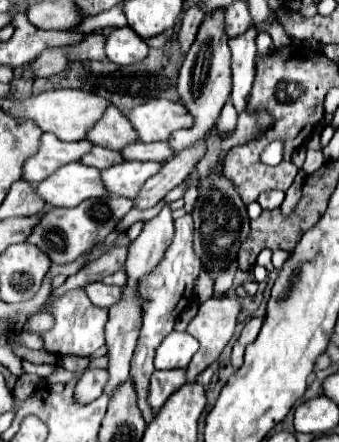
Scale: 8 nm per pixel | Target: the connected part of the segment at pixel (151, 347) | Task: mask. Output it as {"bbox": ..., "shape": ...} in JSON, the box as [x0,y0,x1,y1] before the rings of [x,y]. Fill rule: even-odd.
{"bbox":[130,214,200,423],"shape":[[[186,214],[174,221],[175,233],[172,245],[168,247],[164,259],[160,261],[160,265],[146,277],[142,277],[140,281],[140,293],[142,293],[142,307],[144,307],[144,327],[140,331],[138,337],[138,345],[132,357],[132,369],[130,369],[130,377],[136,383],[136,391],[138,391],[138,407],[142,411],[142,417],[146,419],[146,423],[150,423],[156,413],[154,409],[148,405],[148,385],[150,385],[150,375],[154,371],[154,353],[158,349],[158,345],[162,343],[162,339],[174,329],[174,323],[178,319],[178,315],[182,313],[182,309],[188,305],[186,301],[186,293],[190,293],[192,297],[192,289],[194,289],[194,281],[198,279],[200,273],[200,257],[194,251],[194,225],[192,225],[192,216]]]}

